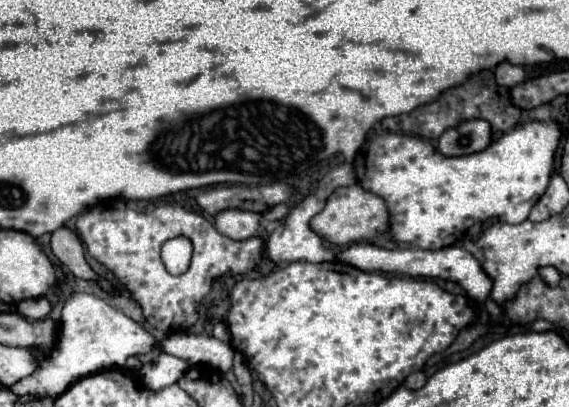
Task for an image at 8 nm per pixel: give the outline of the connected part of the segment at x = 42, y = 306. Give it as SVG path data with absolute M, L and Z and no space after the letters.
M36 298L36 300L24 300L16 306L16 310L30 320L42 320L50 312L50 302L46 298Z

